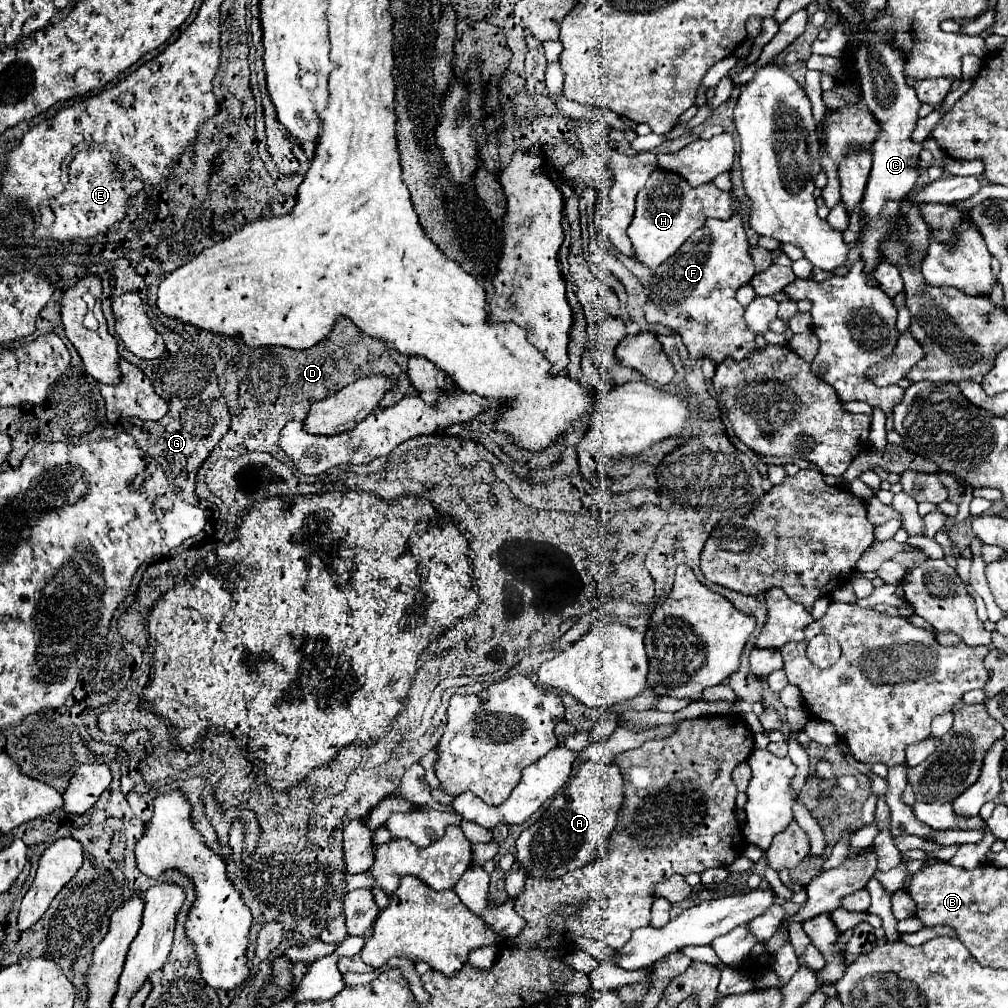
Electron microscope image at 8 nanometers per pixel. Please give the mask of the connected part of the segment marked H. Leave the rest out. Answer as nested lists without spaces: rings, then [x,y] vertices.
[[[656,169],[636,195],[636,213],[628,227],[628,237],[634,245],[636,259],[648,267],[658,267],[672,257],[708,217],[730,217],[730,213],[730,193],[722,193],[718,187],[692,187],[674,171]]]

